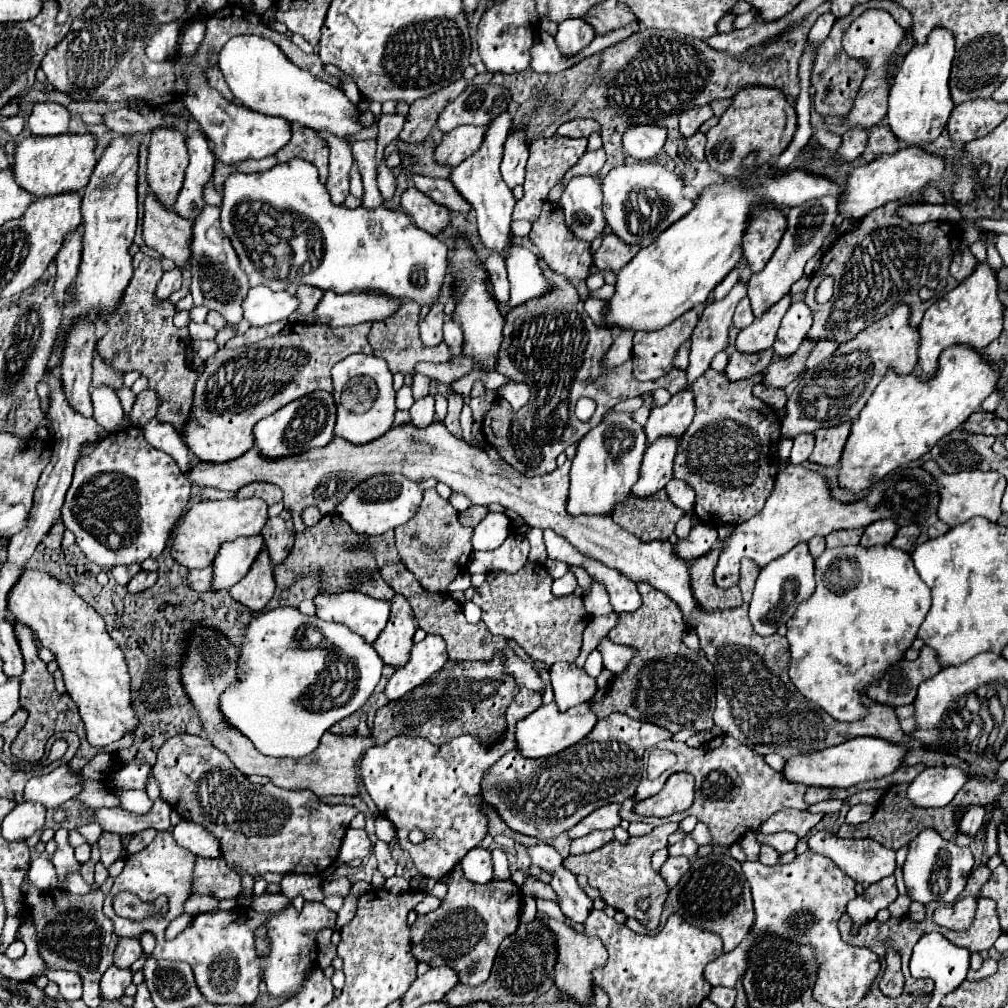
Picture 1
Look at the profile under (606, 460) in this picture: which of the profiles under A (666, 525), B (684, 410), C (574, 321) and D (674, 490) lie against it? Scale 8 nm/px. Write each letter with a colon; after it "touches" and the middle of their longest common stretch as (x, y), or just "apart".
A: touches (617, 503)
B: touches (645, 435)
C: touches (585, 434)
D: apart

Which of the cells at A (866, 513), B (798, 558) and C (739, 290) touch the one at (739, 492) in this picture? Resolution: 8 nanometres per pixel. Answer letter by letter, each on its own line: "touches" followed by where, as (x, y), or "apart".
A: touches (764, 503)
B: apart
C: touches (700, 375)

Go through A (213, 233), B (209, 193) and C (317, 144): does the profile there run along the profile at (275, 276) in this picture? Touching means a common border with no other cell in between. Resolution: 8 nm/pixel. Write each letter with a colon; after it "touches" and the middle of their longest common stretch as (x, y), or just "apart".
A: touches (233, 248)
B: touches (221, 199)
C: touches (310, 162)

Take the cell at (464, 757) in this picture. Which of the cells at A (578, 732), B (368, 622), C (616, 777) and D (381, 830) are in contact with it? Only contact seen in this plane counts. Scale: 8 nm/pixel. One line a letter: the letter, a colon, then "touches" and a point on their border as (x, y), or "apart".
A: touches (514, 740)
B: apart
C: touches (486, 771)
D: touches (390, 822)

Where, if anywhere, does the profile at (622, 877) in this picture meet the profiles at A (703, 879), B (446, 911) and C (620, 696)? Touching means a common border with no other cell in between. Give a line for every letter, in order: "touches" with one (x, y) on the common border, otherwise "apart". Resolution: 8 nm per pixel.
A: touches (662, 910)
B: apart
C: apart

